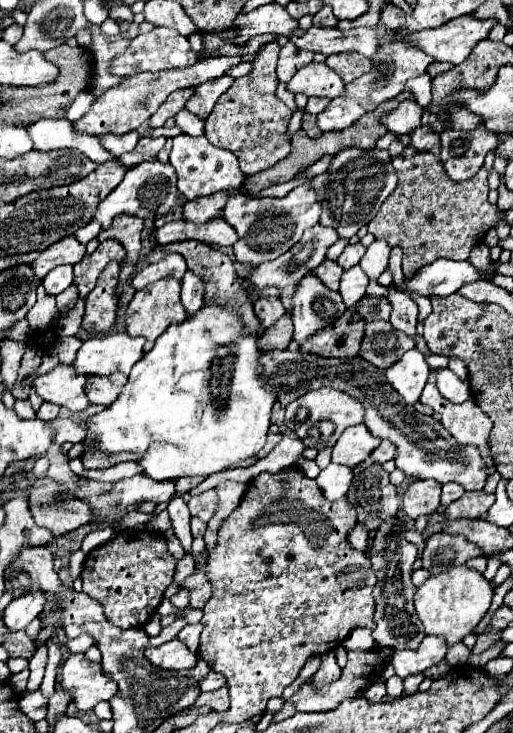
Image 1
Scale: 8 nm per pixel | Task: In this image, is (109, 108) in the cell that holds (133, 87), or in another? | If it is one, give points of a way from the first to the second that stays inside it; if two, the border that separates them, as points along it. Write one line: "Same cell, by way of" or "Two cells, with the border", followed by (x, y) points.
Same cell, by way of (122, 96)

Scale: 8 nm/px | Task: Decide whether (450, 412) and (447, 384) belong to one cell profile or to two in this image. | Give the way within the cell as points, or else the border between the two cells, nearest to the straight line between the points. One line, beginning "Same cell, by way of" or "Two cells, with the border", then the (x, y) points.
Two cells, with the border (431, 373), (434, 374), (434, 380), (436, 380), (437, 389), (441, 392), (441, 395), (443, 397), (446, 397), (449, 401), (459, 404), (471, 398)

